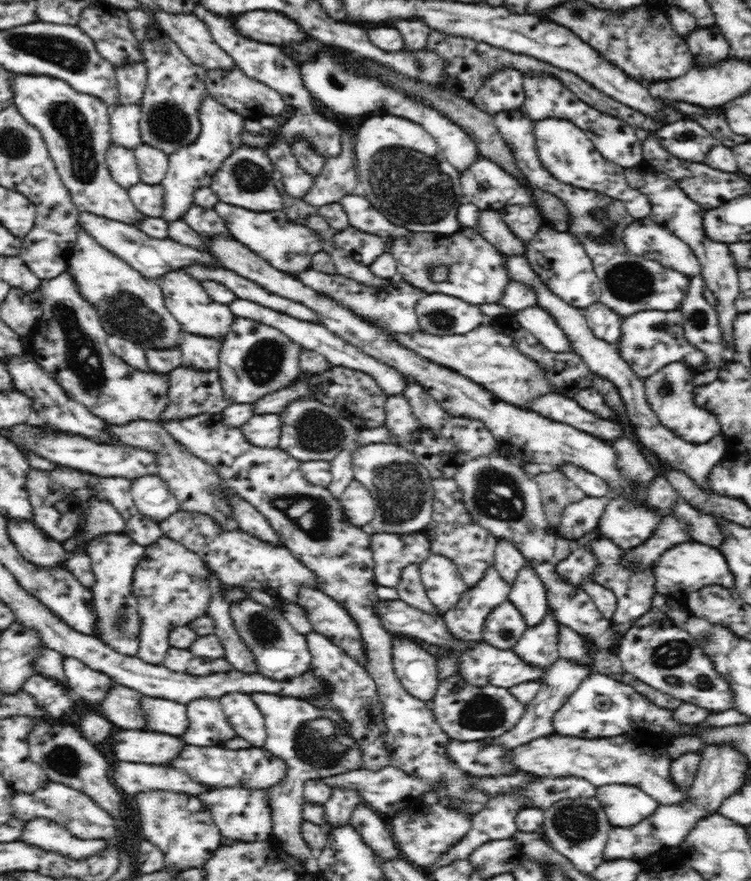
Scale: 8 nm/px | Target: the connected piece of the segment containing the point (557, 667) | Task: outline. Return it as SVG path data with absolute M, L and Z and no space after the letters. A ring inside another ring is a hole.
M560 657L554 664L551 664L543 672L543 677L537 681L540 683L540 690L538 694L525 705L525 711L522 718L514 728L504 732L502 736L496 736L491 739L492 744L503 746L504 748L515 749L523 744L528 744L531 740L550 736L554 734L552 719L553 714L562 708L562 705L568 700L568 697L580 686L580 683L590 674L590 669L582 663L570 661Z

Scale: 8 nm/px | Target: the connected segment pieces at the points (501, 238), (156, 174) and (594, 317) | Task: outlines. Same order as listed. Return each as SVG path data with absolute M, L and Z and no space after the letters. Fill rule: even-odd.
M480 211L477 233L481 234L507 257L510 255L525 255L526 244L508 228L499 211Z
M142 142L134 148L133 152L137 167L140 169L140 180L144 184L161 184L167 173L169 156Z
M600 302L587 306L582 313L588 326L599 339L617 344L621 335L623 316Z

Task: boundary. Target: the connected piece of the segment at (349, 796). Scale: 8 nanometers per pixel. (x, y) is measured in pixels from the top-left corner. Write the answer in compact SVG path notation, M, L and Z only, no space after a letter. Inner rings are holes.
M332 787L332 794L329 796L329 799L323 804L324 813L326 813L326 821L330 823L330 831L331 826L334 825L347 826L354 808L356 808L358 804L362 802L363 800L362 798L360 798L360 793L358 793L358 791L352 791L352 789L340 787Z

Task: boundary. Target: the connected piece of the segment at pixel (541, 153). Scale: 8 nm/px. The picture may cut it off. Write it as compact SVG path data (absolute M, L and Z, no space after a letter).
M546 118L534 121L534 134L538 157L547 171L564 184L584 190L595 190L625 204L635 220L650 218L651 206L648 197L632 188L626 180L624 167L608 161L597 152L593 142L581 128L569 120Z

